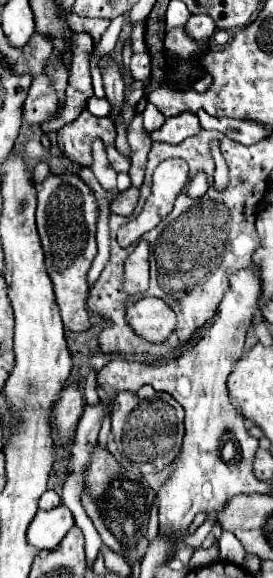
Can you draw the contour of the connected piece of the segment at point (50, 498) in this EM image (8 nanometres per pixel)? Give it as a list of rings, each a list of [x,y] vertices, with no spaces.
[[[48,489],[42,497],[40,497],[40,509],[52,509],[52,507],[58,507],[60,505],[60,497],[56,491]]]

